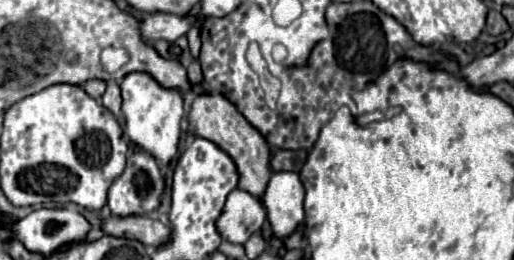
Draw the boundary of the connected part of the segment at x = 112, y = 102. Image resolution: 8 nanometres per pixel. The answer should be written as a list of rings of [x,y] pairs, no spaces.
[[[107,81],[107,91],[101,97],[103,107],[107,107],[115,117],[121,115],[121,93],[119,93],[119,85],[115,81]]]

